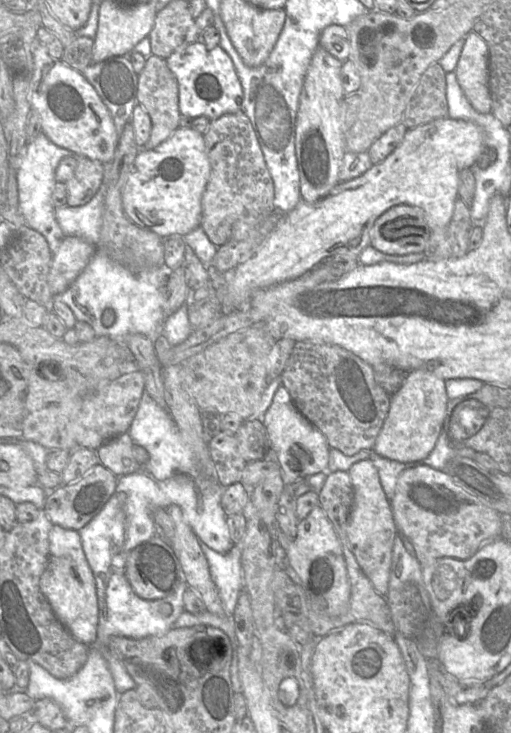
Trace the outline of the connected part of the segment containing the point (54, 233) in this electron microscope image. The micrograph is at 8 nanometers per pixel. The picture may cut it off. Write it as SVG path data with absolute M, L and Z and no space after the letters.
M43 132L29 142L20 159L17 169L17 185L19 211L25 225L39 232L47 241L51 253L55 253L65 237L55 219L55 207L52 204L52 193L55 187L55 172L59 162L69 156L75 156L70 150L63 149L52 143Z

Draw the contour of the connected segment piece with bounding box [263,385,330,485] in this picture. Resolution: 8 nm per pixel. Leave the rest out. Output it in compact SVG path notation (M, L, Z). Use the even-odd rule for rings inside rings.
M283 385L277 389L270 407L263 416L263 423L268 433L270 449L274 452L274 458L280 466L285 485L291 484L296 480L304 481L319 472L328 472L330 446L326 437L298 410L289 391Z

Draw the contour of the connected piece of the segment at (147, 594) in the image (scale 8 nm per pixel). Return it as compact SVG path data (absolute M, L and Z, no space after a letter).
M156 534L129 553L126 561L126 576L134 592L145 600L156 600L169 596L184 579L173 548Z

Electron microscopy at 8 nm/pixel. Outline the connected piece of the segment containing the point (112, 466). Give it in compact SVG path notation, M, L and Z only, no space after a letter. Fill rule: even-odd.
M128 432L109 439L97 449L99 463L117 477L136 472L141 464L134 457L133 445Z

